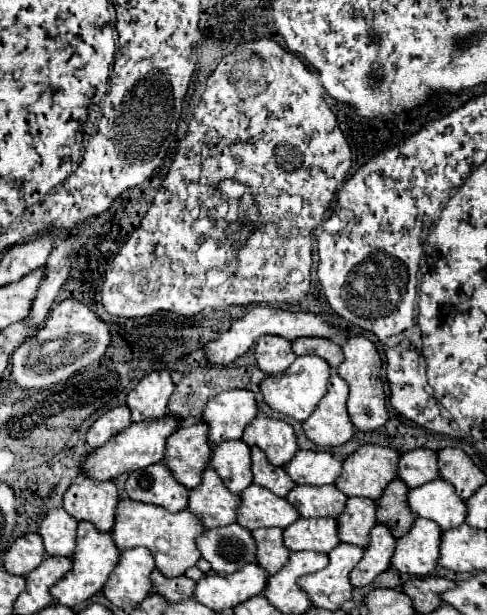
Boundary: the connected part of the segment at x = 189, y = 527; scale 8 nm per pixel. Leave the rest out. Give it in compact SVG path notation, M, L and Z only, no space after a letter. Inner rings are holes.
M124 498L118 502L114 526L110 528L110 534L118 548L136 548L136 546L148 548L154 556L156 568L166 578L180 576L186 568L194 566L200 560L198 548L194 546L194 538L200 532L202 532L202 524L188 510L170 514L168 510L162 510L162 506L146 506L142 502L140 504L134 502L130 498Z

